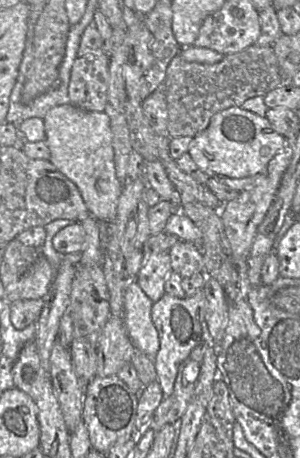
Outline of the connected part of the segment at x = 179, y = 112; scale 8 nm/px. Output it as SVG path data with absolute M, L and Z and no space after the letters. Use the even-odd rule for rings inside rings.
M254 44L243 51L225 55L215 64L188 62L178 54L169 63L162 89L168 109L168 137L194 137L204 131L211 118L230 107L240 107L246 100L264 96L283 84L282 72L273 46Z

